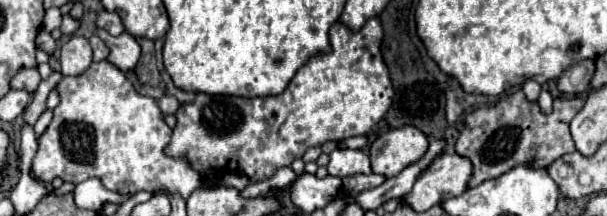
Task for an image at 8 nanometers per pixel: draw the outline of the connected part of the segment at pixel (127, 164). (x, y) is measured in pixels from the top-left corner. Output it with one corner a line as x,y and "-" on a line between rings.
108,60
94,62
94,64
92,64
84,74
80,74
80,76
64,76
64,78
60,80
60,84
56,86
56,90
58,90
58,94
60,94
60,104
54,108
54,118
52,118
50,126
48,126
48,128
44,130
44,134
38,138
40,146
38,146
38,152
36,152
34,160
32,160
32,176
34,176
36,180
40,180
40,182
52,182
54,178
62,178
64,182
80,184
80,182
84,182
84,180
88,180
88,178
94,176
94,178
98,178
98,180
102,182
102,186
104,186
106,190
118,192
118,194
124,196
124,198
130,198
130,196
134,196
136,192
142,192
142,190
144,190
144,192
152,192
152,194
156,194
156,192
168,192
170,196
172,196
172,194
178,194
178,196
182,196
184,200
188,200
190,194
192,194
192,190
196,190
198,186
202,186
200,174
198,174
196,170
192,170
190,164
188,164
184,158
170,158
170,156
164,154
164,146
170,142
172,130
170,130
168,124
164,122
164,116
162,116
162,112
160,112
156,100
138,94
138,92
134,90
132,82
124,76
124,72
122,72
118,66
112,66

